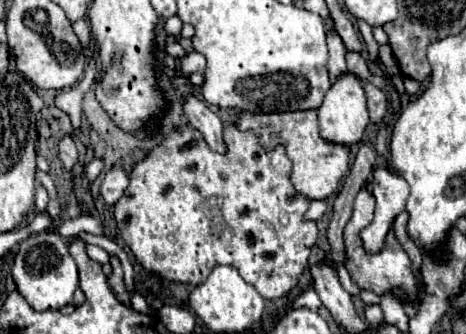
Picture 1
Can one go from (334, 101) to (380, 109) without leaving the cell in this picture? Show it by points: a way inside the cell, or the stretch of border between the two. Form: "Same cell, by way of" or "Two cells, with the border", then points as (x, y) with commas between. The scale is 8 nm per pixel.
Two cells, with the border (360, 77), (360, 83), (364, 88), (364, 93), (367, 99), (367, 108), (369, 111), (369, 116), (372, 125)

